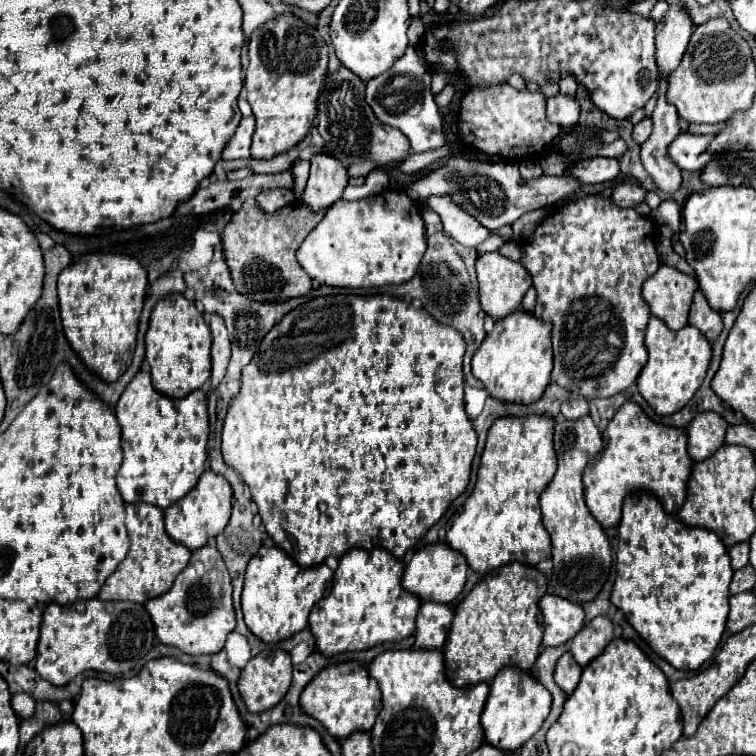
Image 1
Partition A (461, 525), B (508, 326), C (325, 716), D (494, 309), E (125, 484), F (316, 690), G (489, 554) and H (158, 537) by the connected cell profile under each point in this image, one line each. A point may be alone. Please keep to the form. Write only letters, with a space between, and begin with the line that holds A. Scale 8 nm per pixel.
A G
B
C F
D
E
H

